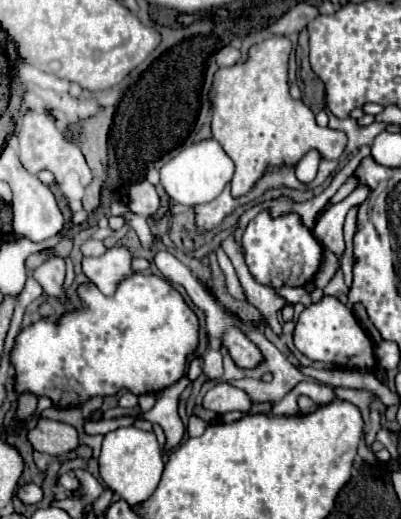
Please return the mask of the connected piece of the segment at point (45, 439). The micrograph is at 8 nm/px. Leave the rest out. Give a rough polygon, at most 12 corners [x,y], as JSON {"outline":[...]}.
{"outline":[[40,419],[28,439],[36,451],[60,457],[76,451],[78,431]]}

